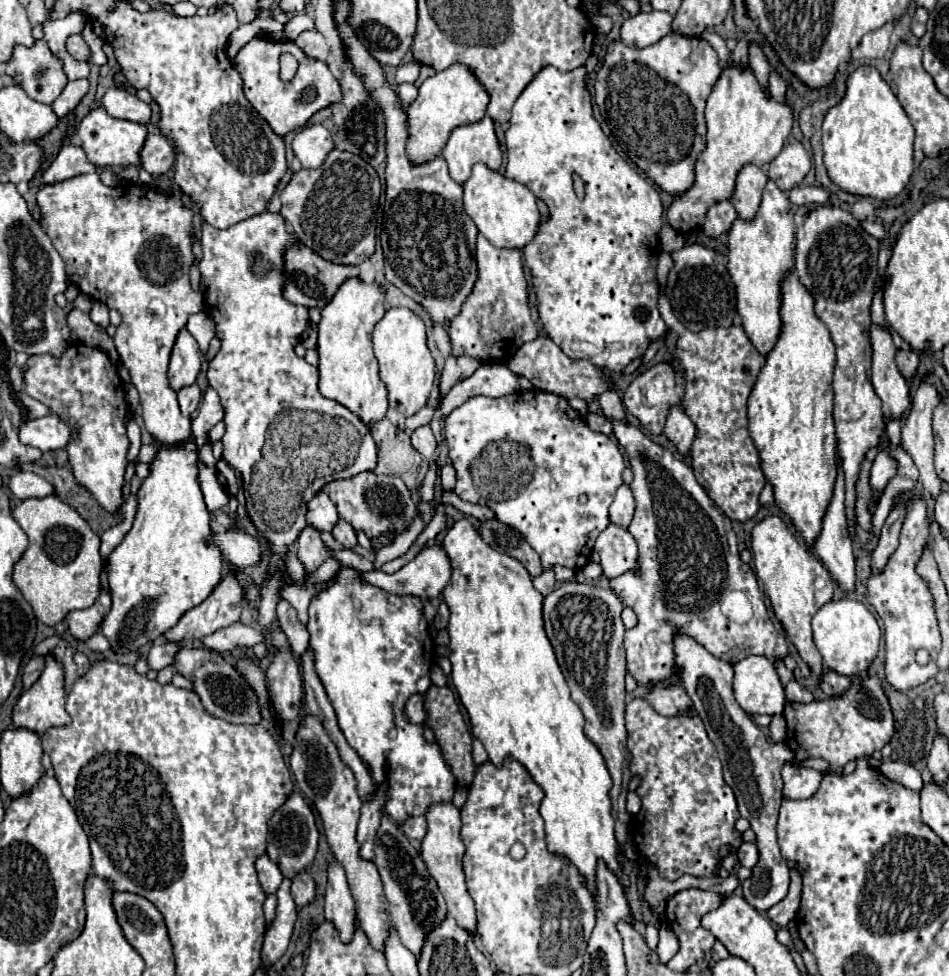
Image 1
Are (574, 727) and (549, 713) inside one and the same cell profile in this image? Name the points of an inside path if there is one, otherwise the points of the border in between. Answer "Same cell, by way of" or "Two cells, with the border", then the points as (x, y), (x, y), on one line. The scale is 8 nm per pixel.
Same cell, by way of (559, 718)

